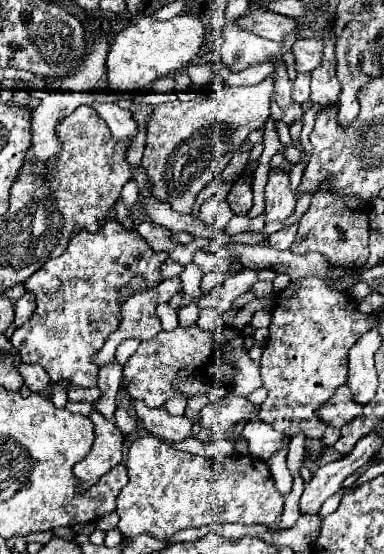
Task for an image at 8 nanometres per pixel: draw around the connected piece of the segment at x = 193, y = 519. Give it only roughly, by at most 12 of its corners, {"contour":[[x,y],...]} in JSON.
{"contour":[[145,436],[117,498],[125,538],[273,524],[265,462]]}

